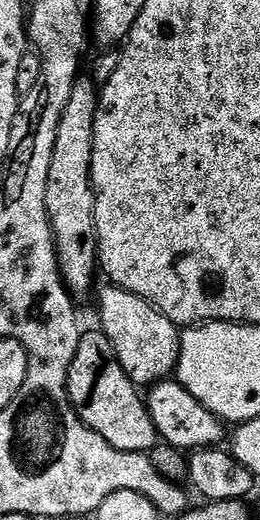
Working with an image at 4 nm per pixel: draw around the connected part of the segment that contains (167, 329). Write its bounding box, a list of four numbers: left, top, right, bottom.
[96,284,181,387]

